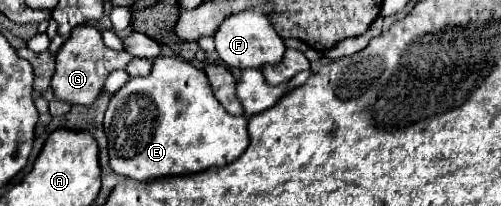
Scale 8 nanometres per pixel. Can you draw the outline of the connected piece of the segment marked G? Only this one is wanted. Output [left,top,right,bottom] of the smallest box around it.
[52,25,134,105]

